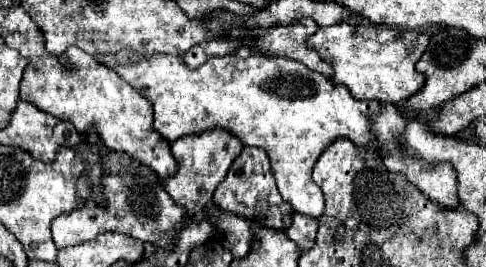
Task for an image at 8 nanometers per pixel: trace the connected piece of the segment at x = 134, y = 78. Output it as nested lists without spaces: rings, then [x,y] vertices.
[[[120,48],[114,54],[100,54],[104,66],[118,72],[128,84],[132,84],[138,92],[142,92],[154,106],[154,130],[160,132],[168,142],[178,140],[186,134],[196,134],[212,128],[224,128],[232,132],[242,144],[262,148],[272,166],[272,174],[276,178],[276,186],[282,198],[298,212],[310,218],[320,218],[324,212],[324,196],[320,186],[312,180],[312,168],[322,154],[322,150],[334,142],[336,138],[350,138],[362,146],[374,146],[378,150],[378,142],[370,132],[368,114],[380,106],[378,102],[356,100],[344,86],[332,86],[328,78],[320,72],[306,68],[304,64],[282,58],[282,56],[264,56],[252,54],[246,60],[240,60],[236,54],[212,56],[200,68],[192,70],[180,56],[172,54],[152,54],[152,56],[136,56],[130,48]]]

